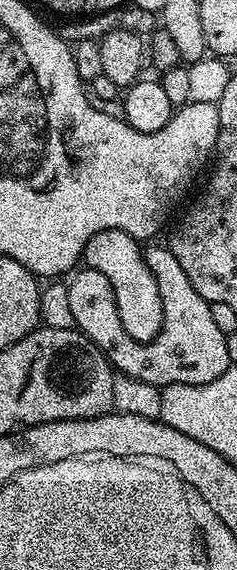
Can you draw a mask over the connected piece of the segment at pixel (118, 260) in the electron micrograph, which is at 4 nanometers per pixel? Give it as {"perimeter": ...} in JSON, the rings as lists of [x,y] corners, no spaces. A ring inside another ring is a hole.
{"perimeter":[[[107,228],[89,238],[82,260],[87,267],[98,270],[98,274],[102,274],[111,286],[124,333],[131,340],[147,342],[160,333],[160,327],[164,324],[164,300],[155,275],[147,264],[145,249],[140,248],[140,244],[137,237],[121,228]]]}

